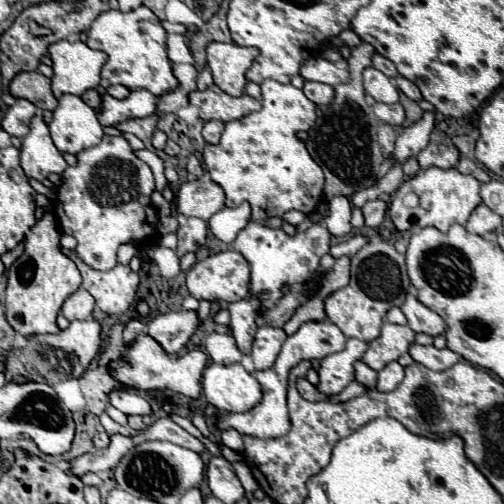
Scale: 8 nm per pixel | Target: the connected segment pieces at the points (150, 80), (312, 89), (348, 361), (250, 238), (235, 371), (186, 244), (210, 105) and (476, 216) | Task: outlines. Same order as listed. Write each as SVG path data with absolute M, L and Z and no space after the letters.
M147 7L135 11L105 11L101 13L89 31L87 45L91 49L105 51L107 63L101 71L101 85L107 89L115 83L135 89L149 89L153 95L163 95L177 87L177 79L171 73L171 61L165 51L165 29L161 21Z
M305 81L303 93L307 95L307 99L311 99L317 105L329 105L333 101L333 97L335 97L335 91L333 91L331 85L315 83L315 81Z
M347 339L347 347L339 353L327 355L321 359L319 367L319 385L317 389L325 395L341 393L355 377L353 377L353 365L363 357L367 351L367 343L361 339Z
M249 223L243 231L239 231L237 239L233 241L233 249L239 251L249 261L251 267L249 293L261 299L263 303L261 309L273 307L281 299L281 295L289 289L291 283L303 283L307 279L313 279L321 257L329 251L329 245L331 235L321 223L315 223L305 233L295 233L293 237L289 237L283 229L269 229L263 223Z
M209 363L201 379L205 399L221 413L243 413L261 401L261 385L241 363Z
M189 217L187 223L177 229L177 237L179 237L179 243L177 243L179 257L183 257L189 251L197 251L205 243L207 223L197 217Z
M217 85L207 87L205 91L193 91L189 93L189 103L195 105L199 109L199 117L203 121L233 121L233 119L241 119L253 111L261 109L261 103L255 101L249 95L241 95L241 97L231 97L225 91L221 91Z
M481 203L473 215L469 217L465 229L469 233L475 233L475 235L489 235L493 231L497 231L501 227L501 217L497 213L493 213L489 207L485 207L485 203Z

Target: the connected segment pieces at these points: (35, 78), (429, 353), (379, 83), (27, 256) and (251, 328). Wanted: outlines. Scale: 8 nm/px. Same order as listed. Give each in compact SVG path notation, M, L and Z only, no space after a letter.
M39 71L19 73L11 81L9 91L17 99L29 99L37 109L53 111L57 107L57 99L55 99L55 95L51 91L51 79L47 79Z
M413 343L409 347L409 355L413 357L413 361L433 369L433 371L445 371L451 365L455 365L457 361L461 361L461 355L453 353L451 349L437 349L435 345L417 345Z
M369 67L363 71L363 85L365 85L365 93L371 95L375 101L381 101L381 103L399 101L399 91L393 85L393 81L385 77L381 71L377 71L375 67Z
M45 213L25 237L23 255L7 271L5 289L5 315L9 325L21 335L37 333L57 333L55 317L59 315L63 301L81 287L81 273L77 265L63 255L61 245L61 225L53 213Z
M257 299L235 301L227 307L227 311L231 315L231 329L233 329L233 337L237 341L237 347L243 353L249 353L255 331L257 331L257 323L255 323L255 315L259 311Z

